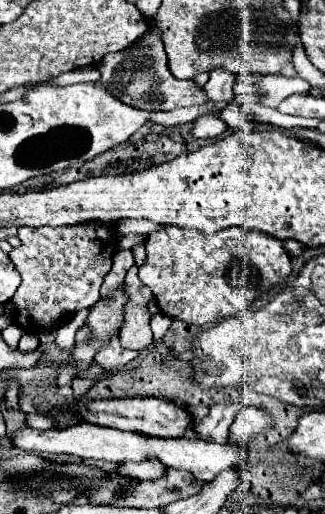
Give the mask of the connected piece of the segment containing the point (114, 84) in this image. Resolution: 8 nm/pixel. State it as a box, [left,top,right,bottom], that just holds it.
[99,26,208,110]

